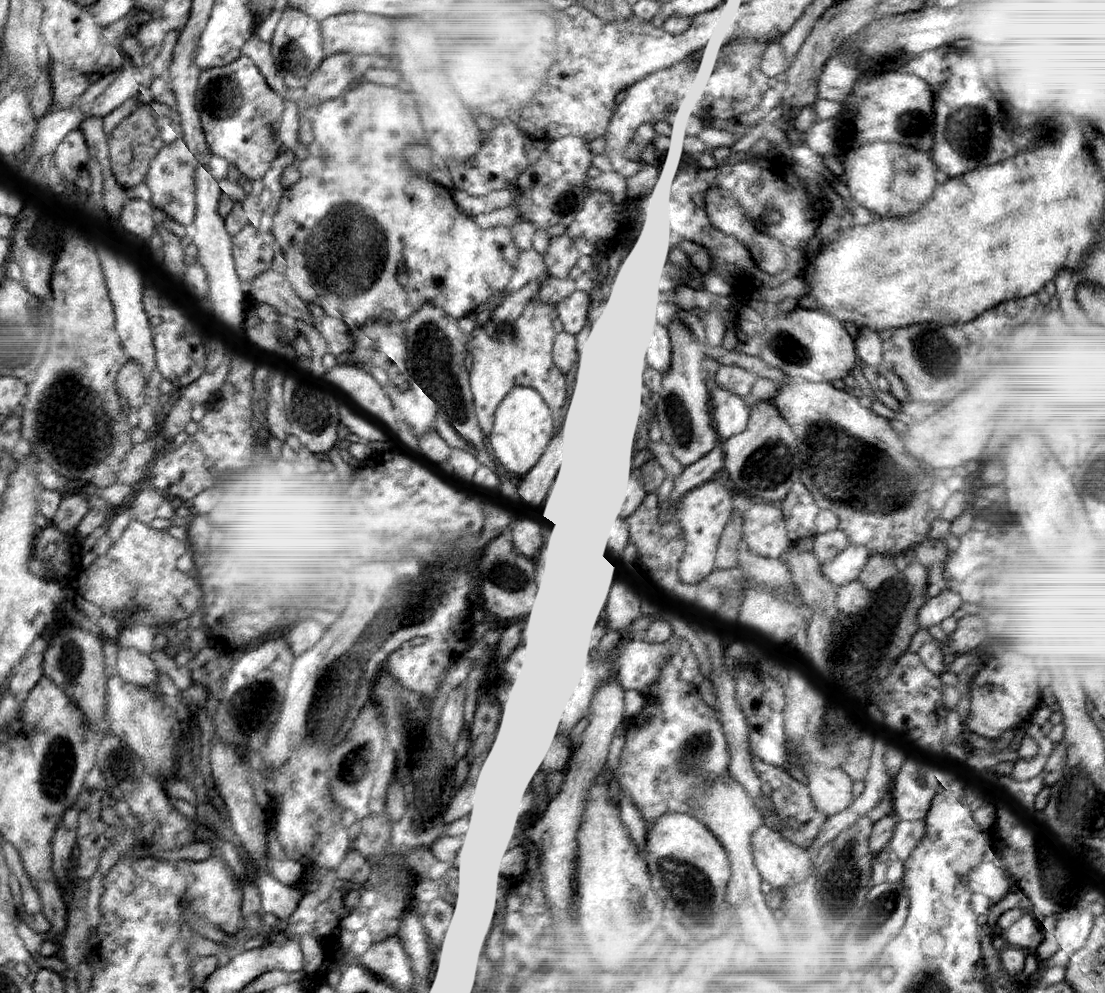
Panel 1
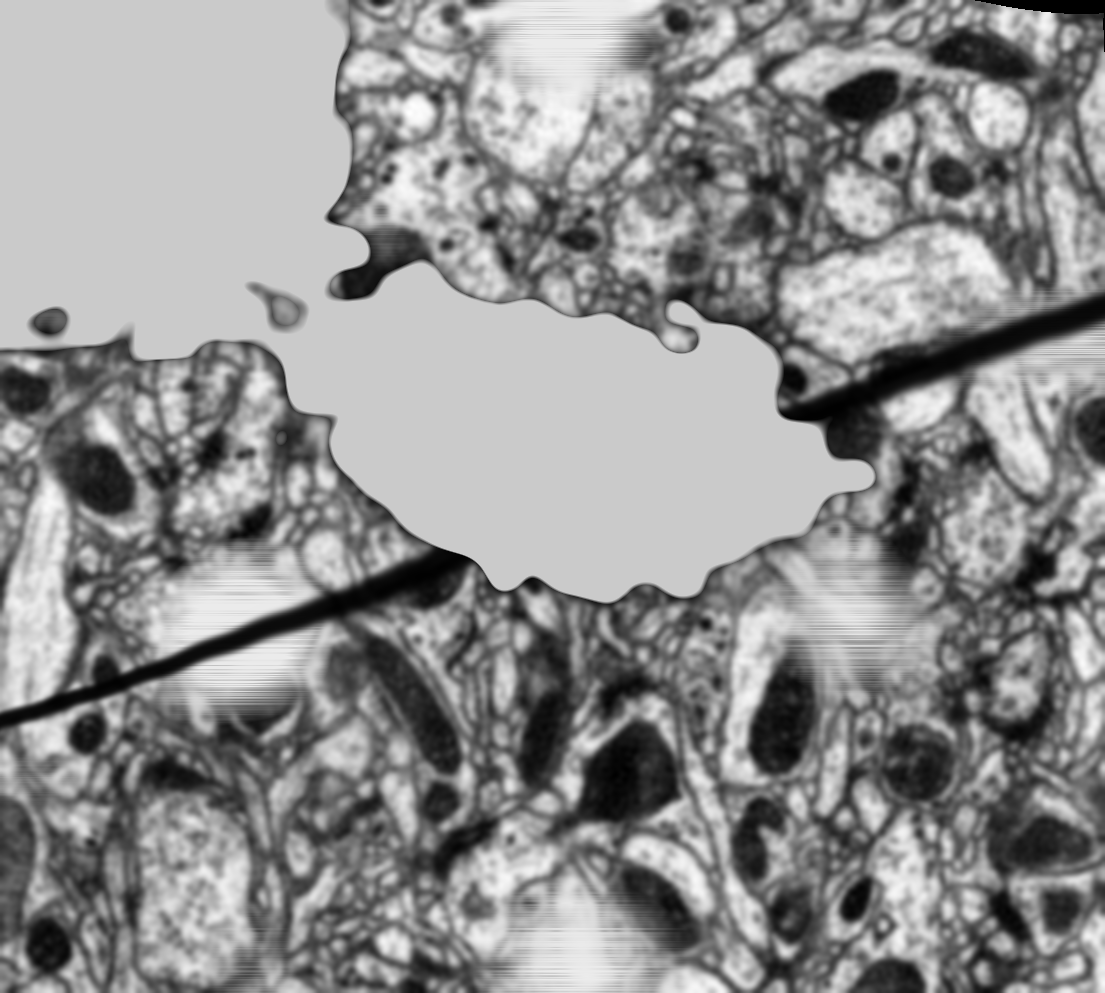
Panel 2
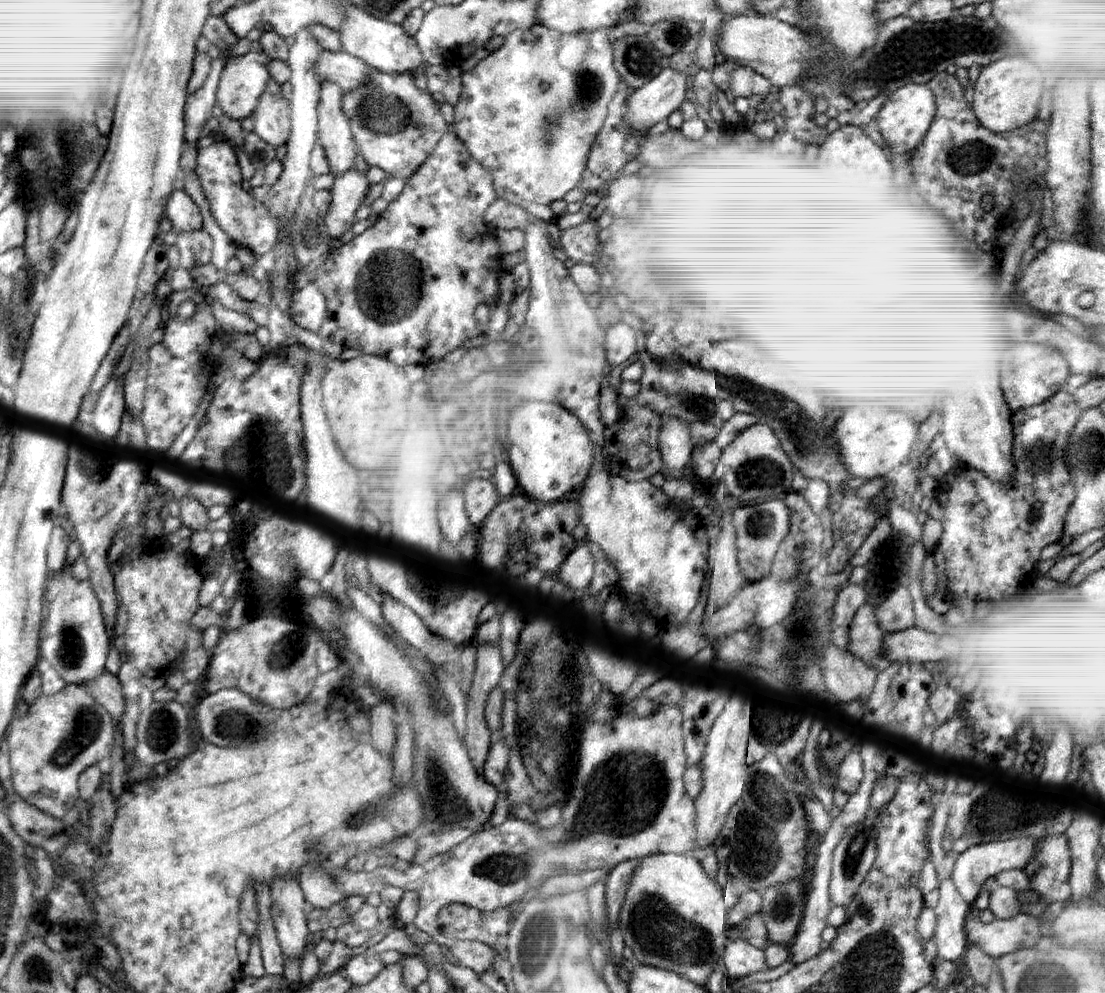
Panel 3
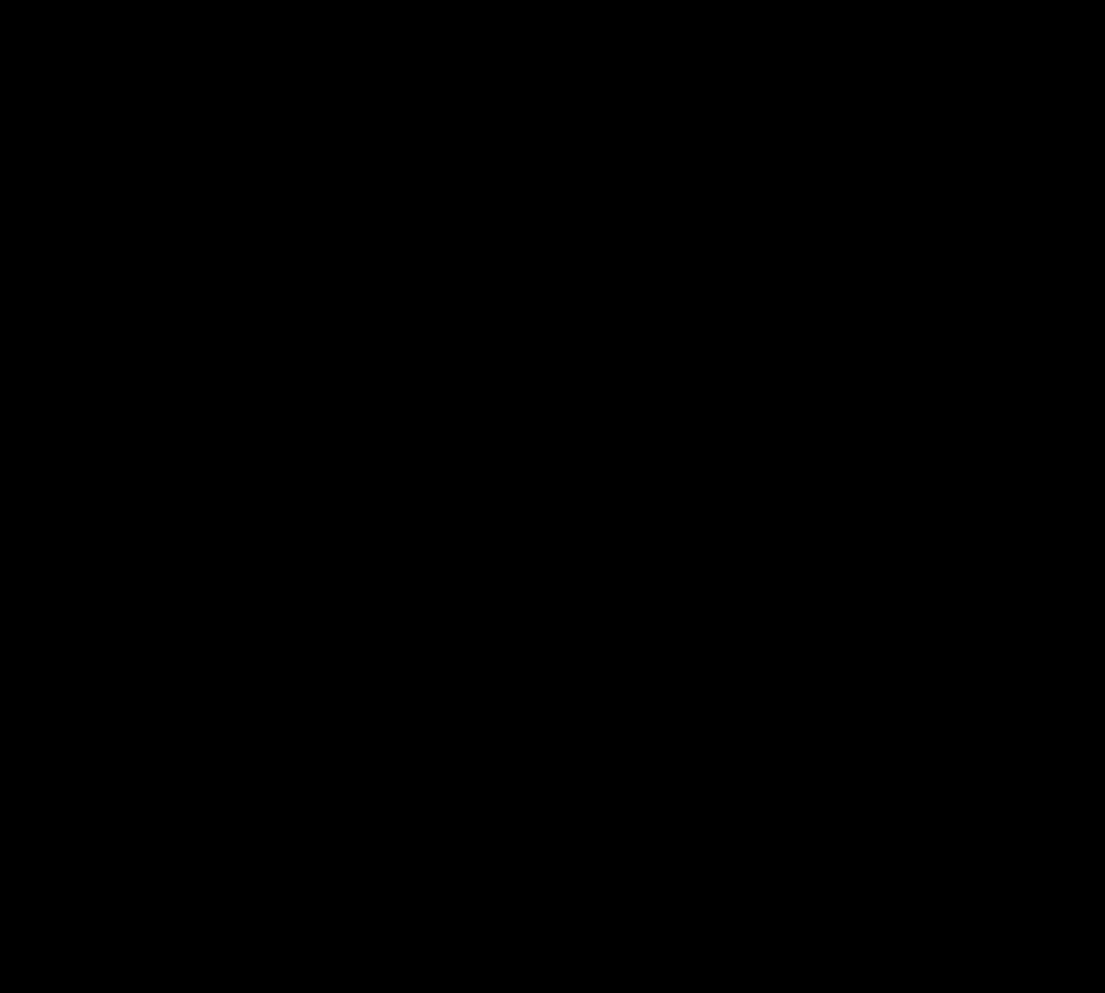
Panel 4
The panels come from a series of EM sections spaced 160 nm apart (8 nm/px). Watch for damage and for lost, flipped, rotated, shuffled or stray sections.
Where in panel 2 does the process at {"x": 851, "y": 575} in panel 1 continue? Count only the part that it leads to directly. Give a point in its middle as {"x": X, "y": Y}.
{"x": 831, "y": 543}

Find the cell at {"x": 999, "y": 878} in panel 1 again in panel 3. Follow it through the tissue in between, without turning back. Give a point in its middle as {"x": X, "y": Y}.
{"x": 975, "y": 865}

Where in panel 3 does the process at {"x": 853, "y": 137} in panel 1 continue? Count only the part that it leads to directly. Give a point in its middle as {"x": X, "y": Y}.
{"x": 905, "y": 119}

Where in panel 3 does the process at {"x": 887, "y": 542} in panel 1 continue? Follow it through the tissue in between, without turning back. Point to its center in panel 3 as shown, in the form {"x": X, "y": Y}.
{"x": 790, "y": 399}

